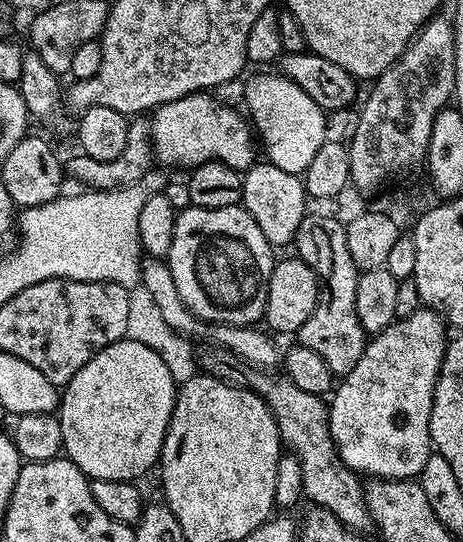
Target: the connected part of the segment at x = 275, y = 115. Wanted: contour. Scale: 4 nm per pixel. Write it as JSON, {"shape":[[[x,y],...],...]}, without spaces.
{"shape":[[[260,70],[257,76],[252,76],[248,80],[248,85],[244,88],[244,104],[248,107],[247,115],[250,117],[251,127],[258,137],[259,147],[266,155],[267,163],[278,166],[278,170],[295,172],[303,174],[306,166],[310,166],[310,161],[314,159],[314,154],[318,154],[318,149],[324,144],[326,137],[329,135],[326,113],[323,108],[302,90],[290,78],[277,74],[272,70]]]}

